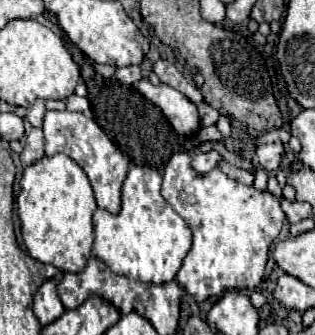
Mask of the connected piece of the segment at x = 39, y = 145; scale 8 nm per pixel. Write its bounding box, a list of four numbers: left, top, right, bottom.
[21,129,43,167]

